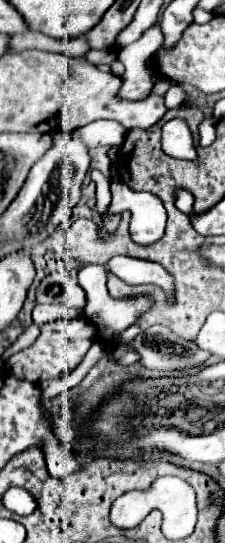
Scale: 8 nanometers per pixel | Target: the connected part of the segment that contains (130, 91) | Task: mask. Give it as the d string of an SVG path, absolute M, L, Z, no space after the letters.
M155 25L139 41L119 53L119 61L125 65L125 75L119 96L132 101L141 101L151 95L153 83L149 77L149 61L153 53L161 47L163 33Z

